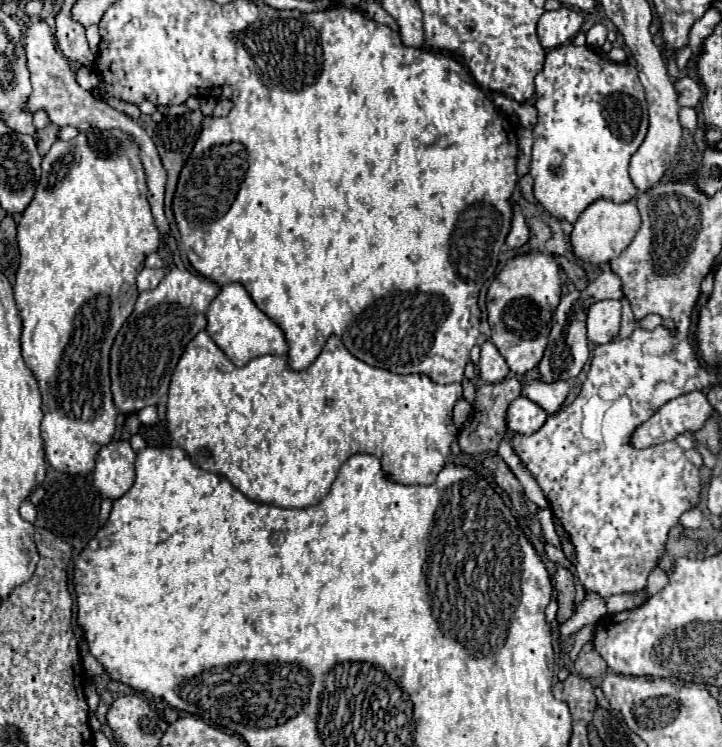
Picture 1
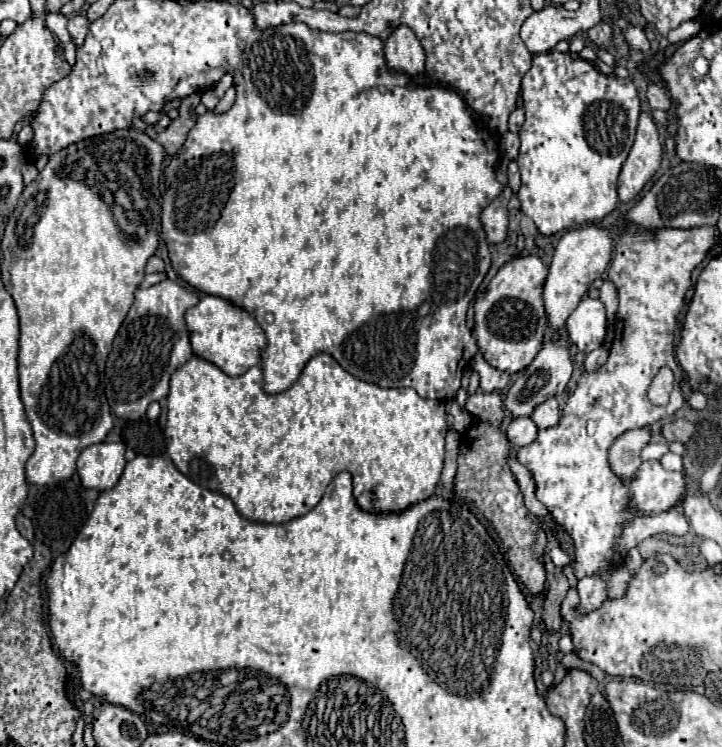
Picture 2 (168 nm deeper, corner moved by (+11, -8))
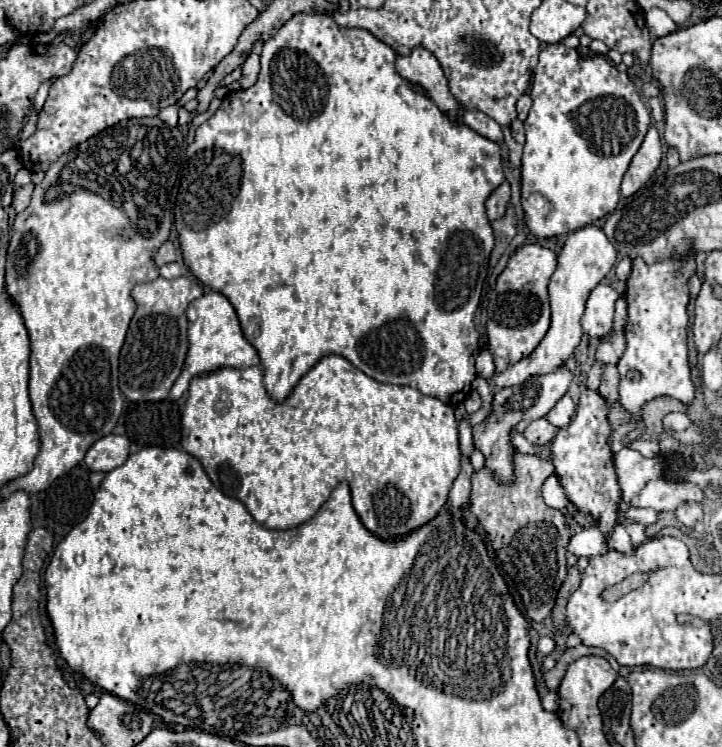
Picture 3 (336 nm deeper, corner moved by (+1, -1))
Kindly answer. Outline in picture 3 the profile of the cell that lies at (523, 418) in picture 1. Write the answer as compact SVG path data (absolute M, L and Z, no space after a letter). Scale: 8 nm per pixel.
M543 417L543 419L535 419L533 423L529 423L523 435L525 435L525 439L527 439L529 443L533 443L533 445L547 445L547 443L555 437L555 433L557 433L557 427L551 425L551 423Z

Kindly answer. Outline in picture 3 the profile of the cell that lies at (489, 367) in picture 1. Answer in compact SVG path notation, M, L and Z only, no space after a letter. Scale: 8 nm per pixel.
M585 225L573 233L569 233L559 257L557 257L557 269L549 281L549 299L551 299L551 327L539 347L513 367L507 367L501 373L495 373L495 385L499 389L521 385L531 375L545 375L555 371L573 351L577 349L581 341L581 315L587 303L589 293L597 283L605 279L605 275L611 271L611 267L617 263L617 251L613 243L607 239L601 227L597 225Z

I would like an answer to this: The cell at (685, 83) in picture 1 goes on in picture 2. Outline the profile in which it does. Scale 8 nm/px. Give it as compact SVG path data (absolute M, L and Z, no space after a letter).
M649 84L647 86L645 100L647 100L647 104L649 104L651 110L655 110L655 108L657 110L669 110L671 108L671 100L669 100L667 92L661 86L657 86L657 84Z

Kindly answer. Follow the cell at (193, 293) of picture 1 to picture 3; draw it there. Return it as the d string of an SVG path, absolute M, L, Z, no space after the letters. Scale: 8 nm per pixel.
M177 277L141 283L133 289L137 311L131 319L119 359L119 387L129 401L163 401L181 375L189 351L185 311L193 299L203 295L203 287L193 277Z

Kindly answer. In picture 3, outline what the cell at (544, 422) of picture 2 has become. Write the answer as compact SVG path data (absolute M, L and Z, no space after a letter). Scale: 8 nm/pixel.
M563 395L557 405L547 413L547 421L555 427L567 427L571 421L571 415L575 413L575 403L569 395Z

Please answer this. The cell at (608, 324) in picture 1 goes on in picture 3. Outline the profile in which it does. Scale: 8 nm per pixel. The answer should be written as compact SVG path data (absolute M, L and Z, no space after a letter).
M599 283L591 291L585 313L581 317L581 327L585 335L597 337L597 339L603 339L605 335L609 335L613 327L613 313L615 313L617 297L619 293L605 283Z

